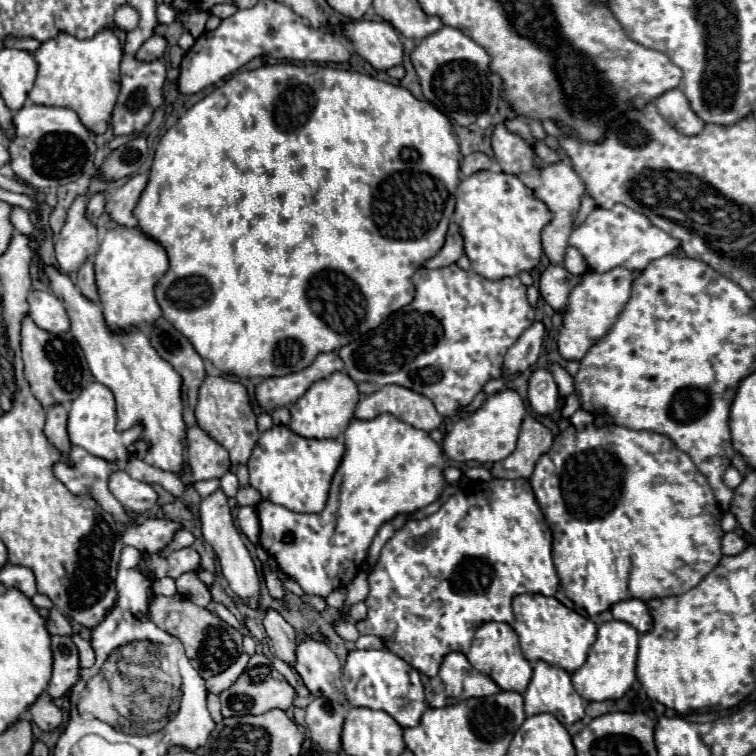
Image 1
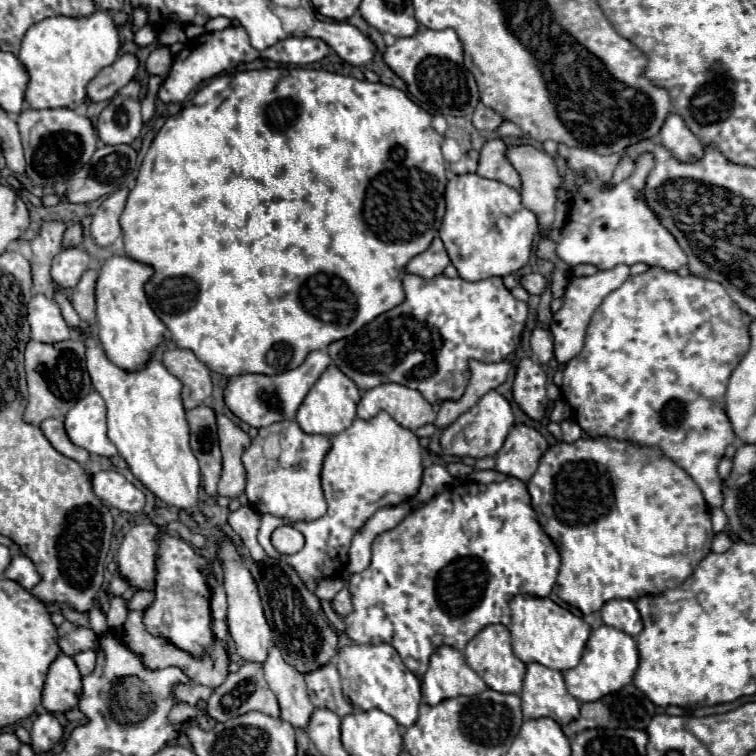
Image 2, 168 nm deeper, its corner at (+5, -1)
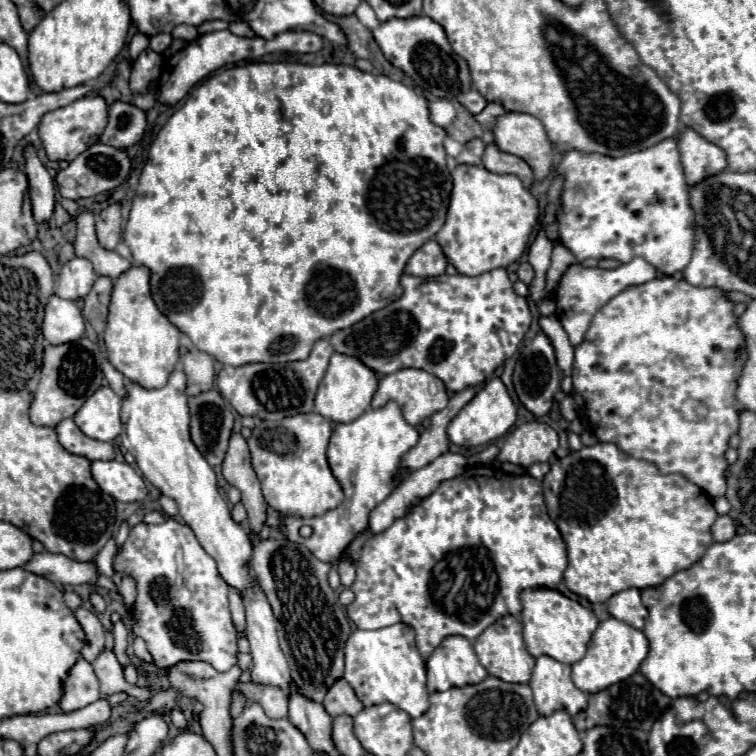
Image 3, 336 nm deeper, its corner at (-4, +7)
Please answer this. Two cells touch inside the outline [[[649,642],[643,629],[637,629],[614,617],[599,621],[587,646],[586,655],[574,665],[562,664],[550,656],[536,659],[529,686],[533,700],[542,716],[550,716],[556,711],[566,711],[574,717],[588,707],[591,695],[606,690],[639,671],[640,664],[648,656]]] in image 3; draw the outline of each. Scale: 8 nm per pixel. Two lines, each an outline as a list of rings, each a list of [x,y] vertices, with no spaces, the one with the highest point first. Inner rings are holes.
[[[614,617],[599,621],[592,634],[592,639],[587,646],[586,655],[582,660],[571,665],[571,677],[574,685],[582,692],[590,695],[617,684],[639,671],[640,664],[648,656],[649,642],[644,635],[643,629],[637,629],[625,624]]]
[[[545,655],[535,659],[529,686],[538,713],[550,716],[556,711],[566,711],[574,717],[588,707],[591,695],[574,685],[571,665]]]

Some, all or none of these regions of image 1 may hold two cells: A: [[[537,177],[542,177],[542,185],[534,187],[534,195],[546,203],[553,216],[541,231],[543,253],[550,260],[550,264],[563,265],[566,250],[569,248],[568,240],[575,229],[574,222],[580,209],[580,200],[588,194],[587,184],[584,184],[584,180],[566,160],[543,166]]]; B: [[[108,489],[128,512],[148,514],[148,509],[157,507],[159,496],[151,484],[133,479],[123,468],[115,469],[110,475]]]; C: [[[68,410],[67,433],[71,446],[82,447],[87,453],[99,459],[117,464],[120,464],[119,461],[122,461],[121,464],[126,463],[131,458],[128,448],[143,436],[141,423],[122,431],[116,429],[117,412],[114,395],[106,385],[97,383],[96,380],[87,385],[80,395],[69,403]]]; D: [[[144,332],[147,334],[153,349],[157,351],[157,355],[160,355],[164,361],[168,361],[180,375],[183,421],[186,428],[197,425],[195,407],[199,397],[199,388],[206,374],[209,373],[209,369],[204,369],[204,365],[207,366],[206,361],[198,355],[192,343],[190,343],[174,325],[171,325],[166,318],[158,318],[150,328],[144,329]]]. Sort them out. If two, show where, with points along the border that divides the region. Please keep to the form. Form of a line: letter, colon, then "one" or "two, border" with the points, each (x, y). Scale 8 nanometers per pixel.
A: one
B: one
C: one
D: one

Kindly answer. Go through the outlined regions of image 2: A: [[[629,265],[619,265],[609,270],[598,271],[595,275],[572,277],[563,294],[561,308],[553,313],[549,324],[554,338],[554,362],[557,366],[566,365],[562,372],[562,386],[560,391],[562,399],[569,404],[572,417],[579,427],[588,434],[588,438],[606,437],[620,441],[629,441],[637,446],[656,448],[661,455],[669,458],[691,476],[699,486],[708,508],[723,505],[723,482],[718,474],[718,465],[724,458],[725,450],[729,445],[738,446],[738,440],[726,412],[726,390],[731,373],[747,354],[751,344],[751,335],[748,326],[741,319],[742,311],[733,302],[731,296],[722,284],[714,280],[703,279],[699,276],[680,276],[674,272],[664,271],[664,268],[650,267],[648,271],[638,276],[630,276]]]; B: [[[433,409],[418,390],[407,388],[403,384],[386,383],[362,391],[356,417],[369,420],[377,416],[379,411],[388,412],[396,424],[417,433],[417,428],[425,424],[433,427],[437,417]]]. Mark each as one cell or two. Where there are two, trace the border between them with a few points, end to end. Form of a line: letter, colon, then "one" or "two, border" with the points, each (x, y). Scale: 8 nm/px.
A: two, border (630, 277), (613, 290), (590, 315), (590, 319), (583, 332), (582, 348), (566, 365)
B: one

